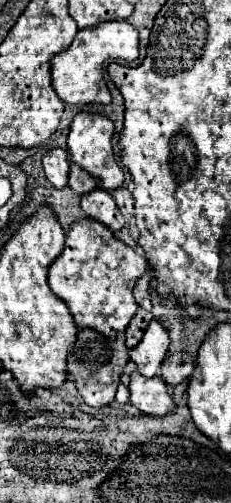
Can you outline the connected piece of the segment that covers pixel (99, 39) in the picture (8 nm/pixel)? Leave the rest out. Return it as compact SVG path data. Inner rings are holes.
M125 19L103 21L95 27L79 29L73 43L51 59L53 87L65 103L109 103L111 93L103 79L105 65L117 59L133 61L139 57L139 35Z

